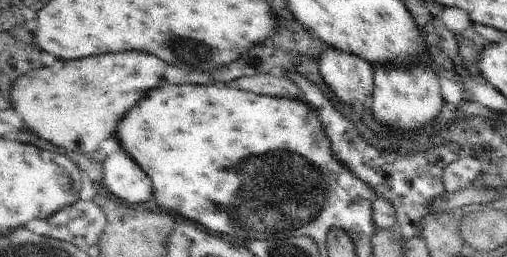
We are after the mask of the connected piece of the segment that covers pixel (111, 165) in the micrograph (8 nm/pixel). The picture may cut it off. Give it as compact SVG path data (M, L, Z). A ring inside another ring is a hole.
M122 148L106 156L103 181L107 193L132 207L153 195L151 179Z

